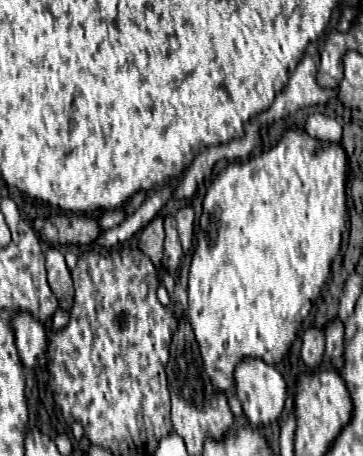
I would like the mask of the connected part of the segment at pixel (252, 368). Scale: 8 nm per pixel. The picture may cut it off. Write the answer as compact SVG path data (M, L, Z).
M245 358L237 364L235 390L237 390L237 398L243 406L243 412L253 426L275 422L281 416L285 398L287 398L287 384L285 384L283 376L273 366L265 364L261 358Z

